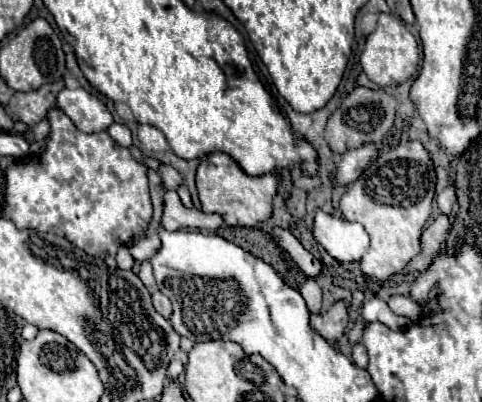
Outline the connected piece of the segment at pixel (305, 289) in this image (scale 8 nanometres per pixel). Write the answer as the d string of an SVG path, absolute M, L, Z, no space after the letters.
M308 278L299 289L311 313L319 313L322 306L322 291L313 278Z

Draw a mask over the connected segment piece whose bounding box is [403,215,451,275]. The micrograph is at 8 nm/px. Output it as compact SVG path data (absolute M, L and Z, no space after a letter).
M439 215L421 235L421 251L417 257L413 257L413 261L409 261L409 265L403 269L403 275L407 273L420 271L422 273L431 265L435 253L441 249L441 243L447 239L447 231L449 231L451 223L447 215Z

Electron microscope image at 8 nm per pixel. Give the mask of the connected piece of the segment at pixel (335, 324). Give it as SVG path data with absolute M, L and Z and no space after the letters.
M337 301L323 315L311 315L311 327L331 343L337 341L345 333L347 321L349 321L349 313L347 313L347 303L345 301Z

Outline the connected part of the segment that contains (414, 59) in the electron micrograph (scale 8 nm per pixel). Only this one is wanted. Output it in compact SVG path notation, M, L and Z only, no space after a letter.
M381 13L377 29L367 37L365 49L361 53L361 67L365 75L381 87L395 89L397 85L405 83L409 77L415 75L417 63L419 63L419 47L411 31L405 27L405 23L399 17Z

